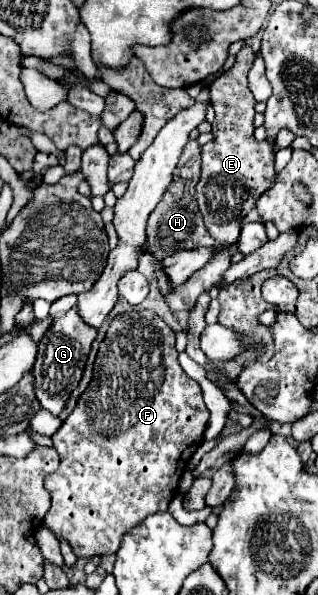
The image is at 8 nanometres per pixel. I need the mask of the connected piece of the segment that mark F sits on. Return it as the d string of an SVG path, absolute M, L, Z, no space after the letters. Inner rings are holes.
M137 312L135 318L119 314L111 320L105 340L99 346L87 390L51 438L61 456L61 464L57 472L45 478L45 488L51 492L51 508L43 518L43 526L51 528L57 538L65 538L75 556L89 558L117 552L129 530L149 514L165 510L177 494L179 478L203 442L203 432L209 422L201 388L183 372L177 356L175 332L155 312Z

